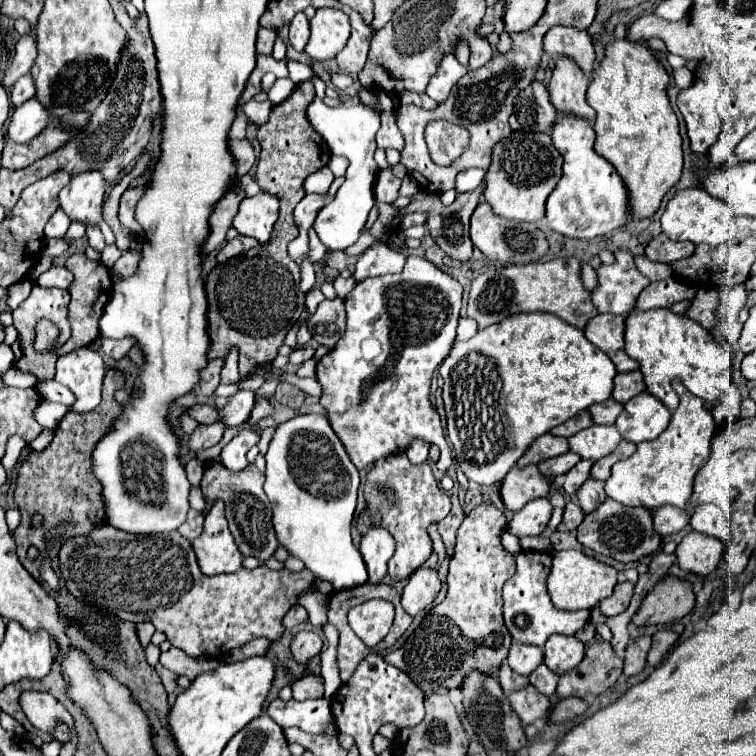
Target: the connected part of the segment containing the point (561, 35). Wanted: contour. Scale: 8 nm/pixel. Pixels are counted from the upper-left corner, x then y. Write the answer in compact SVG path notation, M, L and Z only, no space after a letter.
M557 25L545 37L545 53L549 57L563 55L563 57L573 59L587 75L593 71L593 65L595 65L593 43L591 43L589 35L583 33L581 29Z

